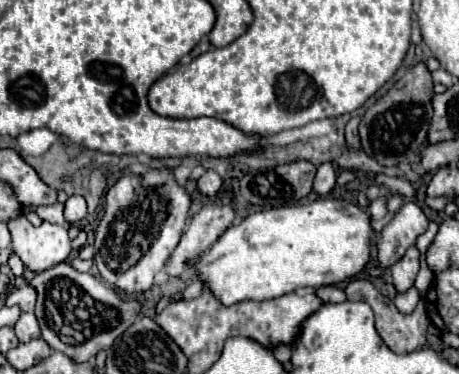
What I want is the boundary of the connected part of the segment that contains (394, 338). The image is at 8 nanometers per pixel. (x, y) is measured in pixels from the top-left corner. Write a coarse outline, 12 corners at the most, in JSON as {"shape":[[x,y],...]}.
{"shape":[[368,280],[344,288],[376,314],[376,330],[396,354],[426,344],[430,318],[420,300],[412,314]]}

